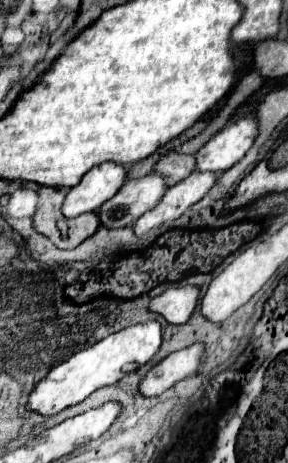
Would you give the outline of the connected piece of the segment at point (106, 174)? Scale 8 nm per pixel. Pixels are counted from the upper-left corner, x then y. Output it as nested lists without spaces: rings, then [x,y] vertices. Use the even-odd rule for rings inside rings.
[[[101,163],[83,175],[79,185],[71,187],[63,201],[63,215],[77,217],[81,213],[97,211],[103,201],[111,199],[125,183],[127,171],[115,163]]]

